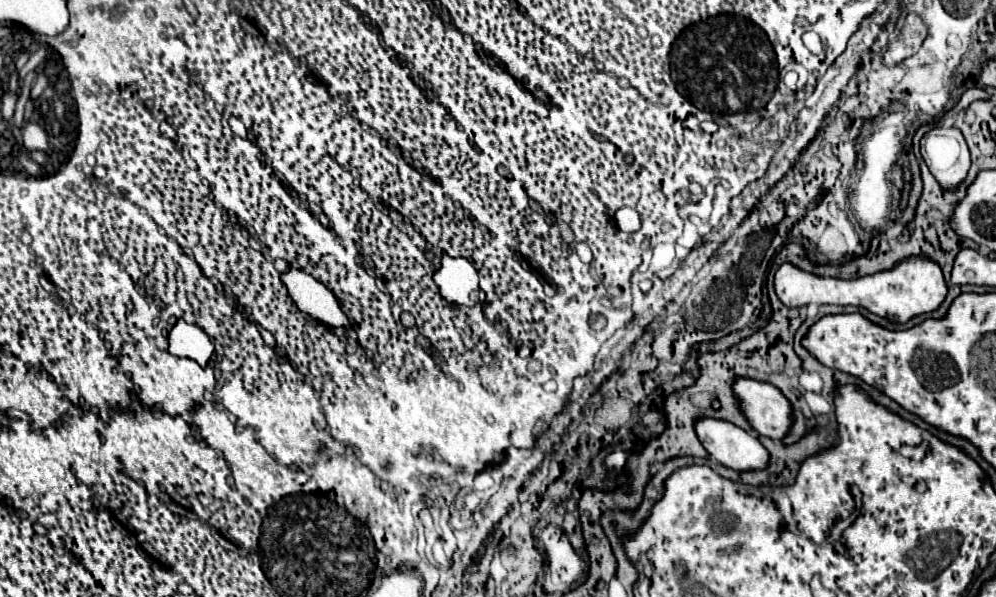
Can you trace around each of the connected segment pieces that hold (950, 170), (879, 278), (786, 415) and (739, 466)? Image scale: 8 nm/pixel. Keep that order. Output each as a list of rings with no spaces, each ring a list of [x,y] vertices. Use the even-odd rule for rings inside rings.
[[[933,128],[921,138],[921,156],[931,174],[947,190],[953,190],[971,166],[969,148],[959,128]]]
[[[905,258],[903,262],[895,264],[891,270],[881,270],[877,274],[869,274],[863,278],[853,280],[841,280],[841,278],[827,278],[817,276],[811,272],[805,272],[797,268],[791,262],[785,262],[775,272],[775,292],[779,300],[789,306],[807,306],[807,304],[855,304],[865,306],[869,312],[877,316],[885,316],[891,322],[907,322],[917,314],[925,314],[935,310],[947,294],[947,284],[943,278],[943,272],[937,262],[931,262],[931,258]]]
[[[735,378],[731,390],[757,434],[775,440],[787,434],[791,426],[791,404],[775,386],[751,378]]]
[[[699,418],[695,432],[703,448],[723,466],[737,472],[761,470],[769,462],[769,452],[763,448],[759,438],[731,422],[717,418]]]

